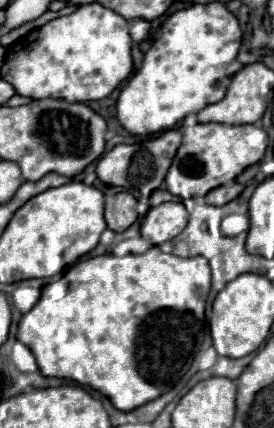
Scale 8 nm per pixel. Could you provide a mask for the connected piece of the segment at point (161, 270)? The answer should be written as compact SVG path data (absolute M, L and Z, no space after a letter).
M153 246L145 254L127 254L127 256L121 256L121 258L113 256L113 254L103 254L103 256L87 258L87 260L81 260L75 266L71 266L57 282L51 282L49 286L43 288L39 302L31 308L31 312L27 312L21 318L17 338L25 346L29 346L29 350L35 354L39 370L41 370L43 376L65 378L65 380L73 380L77 384L91 386L93 390L107 396L117 410L129 412L131 408L139 408L143 404L159 398L161 394L169 392L181 380L181 376L189 370L189 366L193 362L193 358L189 358L189 356L193 356L197 352L199 336L205 330L205 300L207 300L209 288L211 288L211 270L209 270L209 262L203 256L179 258L175 254L165 254L157 246Z

